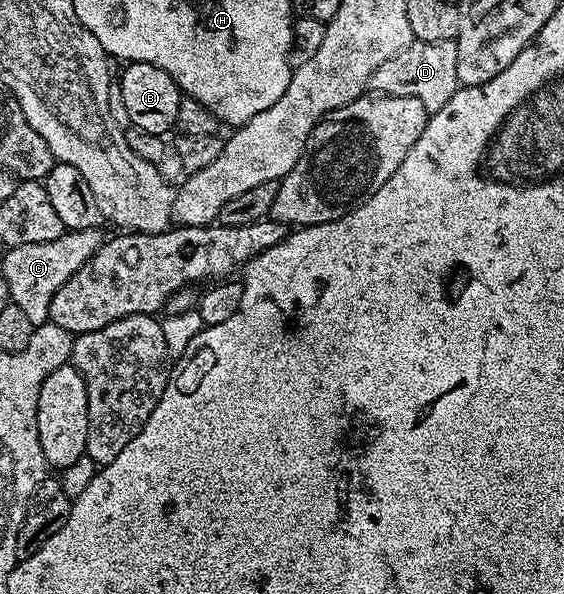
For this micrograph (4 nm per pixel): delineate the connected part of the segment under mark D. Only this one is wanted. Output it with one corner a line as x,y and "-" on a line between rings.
456,40
447,42
423,42
408,44
395,58
387,58
379,70
369,79
369,88
382,96
419,98
430,114
439,111
457,93
462,83
459,78
459,50

